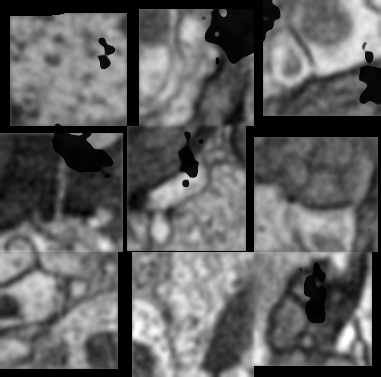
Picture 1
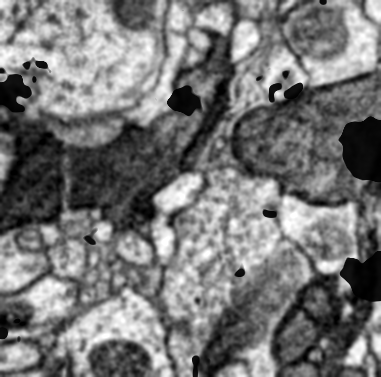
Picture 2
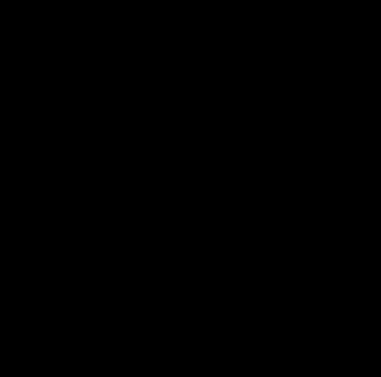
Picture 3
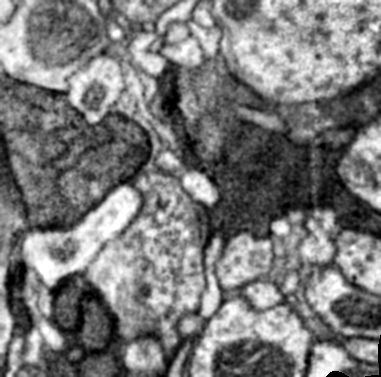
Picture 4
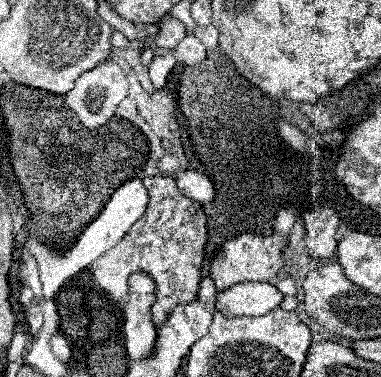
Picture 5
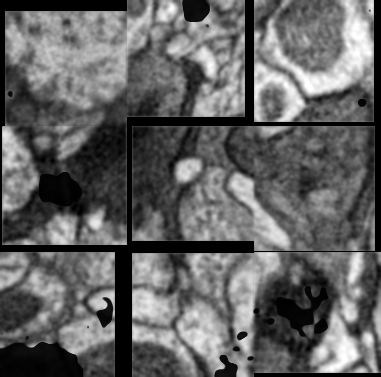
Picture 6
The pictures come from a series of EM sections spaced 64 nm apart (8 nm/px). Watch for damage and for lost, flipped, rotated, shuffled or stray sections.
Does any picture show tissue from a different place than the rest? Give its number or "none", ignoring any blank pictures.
none

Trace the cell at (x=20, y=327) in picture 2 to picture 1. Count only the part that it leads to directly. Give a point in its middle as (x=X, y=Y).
(x=35, y=299)

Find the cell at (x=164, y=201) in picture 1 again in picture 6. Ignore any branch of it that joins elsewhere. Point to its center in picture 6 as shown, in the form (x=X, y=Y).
(x=184, y=171)

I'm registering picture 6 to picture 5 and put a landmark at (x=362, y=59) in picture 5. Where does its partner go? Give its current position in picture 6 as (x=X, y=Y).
(x=21, y=70)

